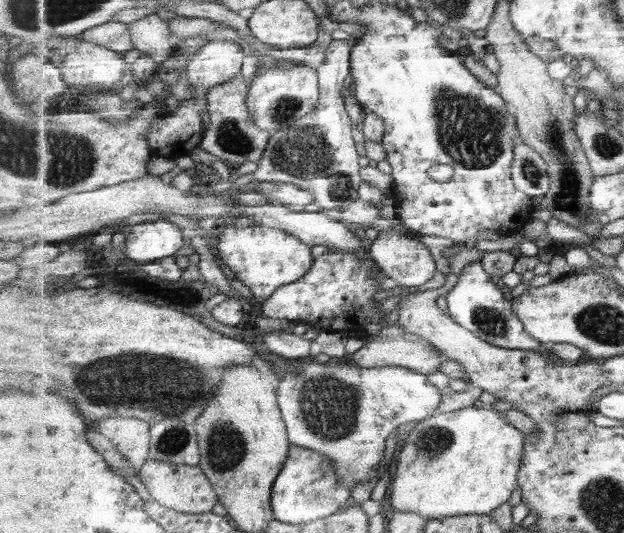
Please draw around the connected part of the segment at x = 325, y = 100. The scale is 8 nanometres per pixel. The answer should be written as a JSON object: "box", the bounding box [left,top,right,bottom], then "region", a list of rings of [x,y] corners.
{"box":[253,40,364,209],"region":[[[332,40],[326,48],[327,57],[325,63],[316,68],[320,80],[320,101],[311,117],[295,121],[289,128],[279,130],[272,134],[270,143],[263,153],[258,167],[253,172],[253,180],[256,182],[285,182],[297,185],[301,189],[313,193],[313,203],[319,208],[334,209],[347,203],[353,203],[359,199],[359,187],[364,182],[361,178],[361,164],[359,164],[359,152],[357,144],[351,134],[351,120],[345,110],[343,94],[351,79],[351,42],[348,40]]]}

